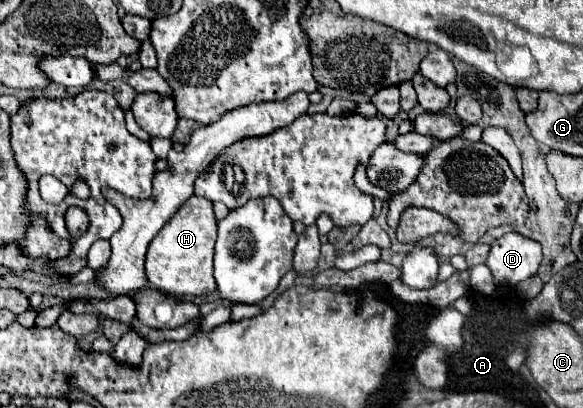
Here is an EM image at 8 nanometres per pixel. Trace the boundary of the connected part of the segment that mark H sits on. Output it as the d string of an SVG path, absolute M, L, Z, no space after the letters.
M190 197L178 213L152 239L146 253L146 275L150 287L166 295L208 295L216 289L212 277L212 255L216 243L216 219L208 199Z

